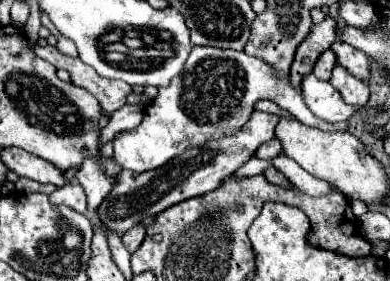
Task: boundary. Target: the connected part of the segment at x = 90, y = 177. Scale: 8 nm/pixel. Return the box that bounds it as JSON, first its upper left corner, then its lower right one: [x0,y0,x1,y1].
[76,157,112,215]

